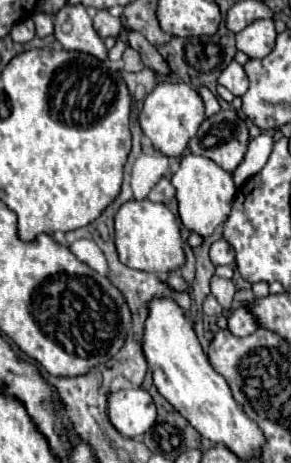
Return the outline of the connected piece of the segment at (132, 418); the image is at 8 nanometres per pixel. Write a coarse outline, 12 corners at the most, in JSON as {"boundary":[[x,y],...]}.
{"boundary":[[147,390],[109,396],[111,424],[129,438],[155,424]]}

